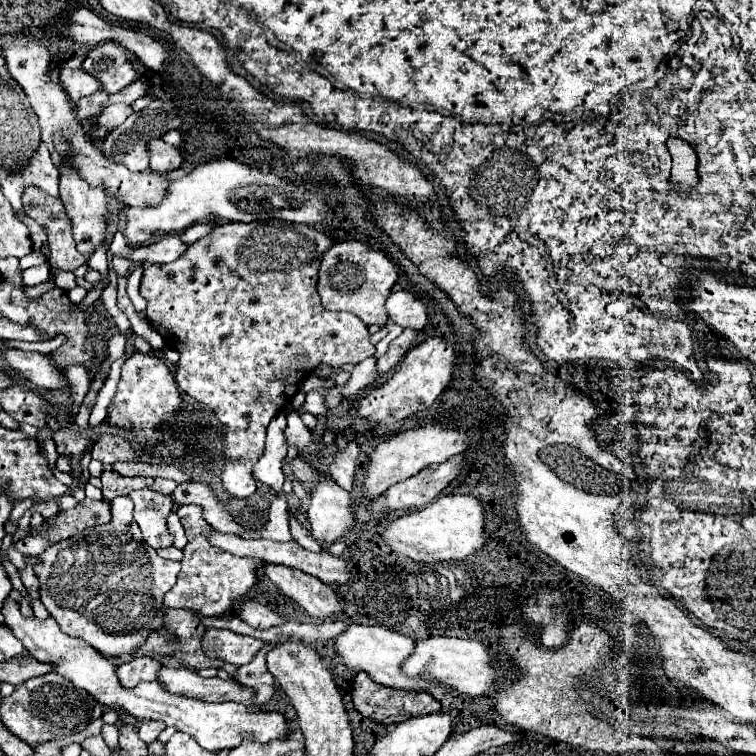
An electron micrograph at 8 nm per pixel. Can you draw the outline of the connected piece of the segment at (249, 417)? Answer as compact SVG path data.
M268 219L268 221L252 221L252 223L224 223L217 225L210 231L208 237L200 239L190 244L182 257L176 259L168 265L150 265L144 269L144 279L152 279L152 283L140 283L140 295L148 301L148 321L152 323L152 329L158 331L166 343L172 345L180 353L180 359L176 363L176 383L180 391L196 399L198 403L206 405L216 413L220 423L224 425L224 445L222 445L222 485L224 489L238 499L248 499L256 491L256 481L252 477L252 467L260 459L264 441L266 441L266 427L268 423L284 409L290 405L294 393L300 391L302 381L318 367L318 365L330 365L330 367L340 367L344 363L360 363L362 359L374 355L374 345L370 343L370 331L362 321L356 321L354 315L350 313L338 313L338 311L328 311L320 303L320 295L316 291L316 281L318 281L318 267L322 261L322 251L324 251L324 241L312 239L308 235L284 235L284 221L278 219Z

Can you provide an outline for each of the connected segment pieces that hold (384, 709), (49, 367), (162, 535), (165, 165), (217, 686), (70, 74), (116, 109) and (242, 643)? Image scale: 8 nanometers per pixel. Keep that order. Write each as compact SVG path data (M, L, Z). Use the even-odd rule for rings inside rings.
M358 673L352 683L352 703L358 709L362 717L368 717L376 723L390 725L390 723L402 723L416 715L430 715L440 711L440 703L426 691L402 691L402 689L388 689L374 681L370 681L368 675Z
M8 349L4 355L6 369L22 375L40 389L60 389L66 387L66 375L50 363L48 355L42 353L24 353L18 349Z
M140 489L130 493L130 499L134 503L134 521L138 523L146 543L154 549L170 547L172 535L166 525L168 513L174 505L170 495L156 493L152 489Z
M150 139L146 143L148 155L150 155L150 169L156 173L168 173L180 167L182 157L176 147L164 143L162 139Z
M164 665L160 667L156 679L164 685L166 691L176 695L194 697L202 701L238 701L250 707L250 711L256 711L256 705L252 703L252 691L234 683L232 679L204 679L190 669L172 669Z
M62 67L58 73L58 83L60 87L66 91L66 95L70 97L70 101L78 101L84 95L90 95L94 91L98 91L98 81L92 75L86 75L82 69L70 69L70 67Z
M114 105L114 107L106 107L106 111L102 111L102 115L94 121L96 127L118 127L126 121L126 117L132 113L132 107L130 105Z
M206 629L204 637L202 637L202 651L208 657L214 659L222 659L226 663L232 665L246 665L250 663L250 659L254 659L254 655L258 653L258 649L264 645L264 641L260 639L252 639L248 635L238 635L226 629Z

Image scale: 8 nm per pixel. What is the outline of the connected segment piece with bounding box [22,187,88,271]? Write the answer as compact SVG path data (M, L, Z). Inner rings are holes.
M28 187L22 195L22 203L26 215L30 215L36 223L40 223L48 235L48 243L52 251L48 257L50 265L62 271L74 271L76 267L88 261L82 259L82 255L78 255L76 251L70 219L58 197L44 195L44 191L38 187Z

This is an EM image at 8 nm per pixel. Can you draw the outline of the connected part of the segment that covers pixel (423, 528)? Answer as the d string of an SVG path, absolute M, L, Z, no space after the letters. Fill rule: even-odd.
M442 495L428 503L422 511L408 513L392 521L384 533L382 541L390 551L404 555L414 561L448 561L448 559L466 559L470 553L478 551L484 545L484 511L478 499L466 495Z

